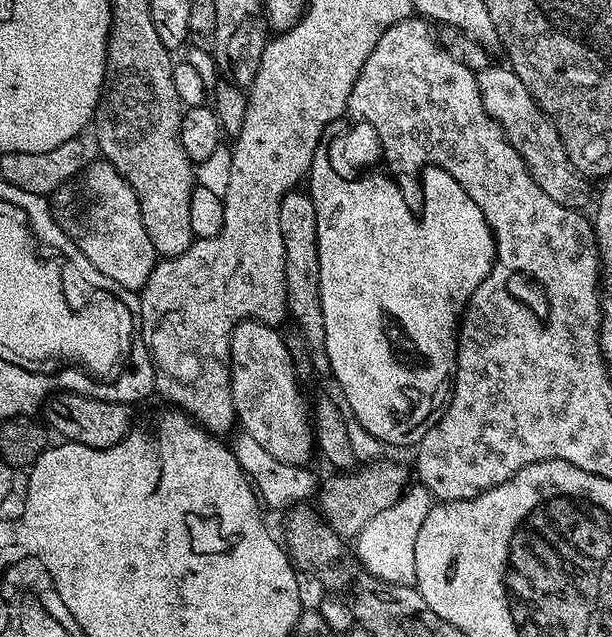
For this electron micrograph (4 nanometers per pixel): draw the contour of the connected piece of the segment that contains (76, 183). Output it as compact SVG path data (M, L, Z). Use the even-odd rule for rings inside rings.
M91 160L81 176L61 185L52 194L54 222L92 267L120 283L120 287L140 291L152 275L159 255L152 247L152 239L148 239L148 231L144 231L136 191L132 191L130 184L109 161L97 160Z

